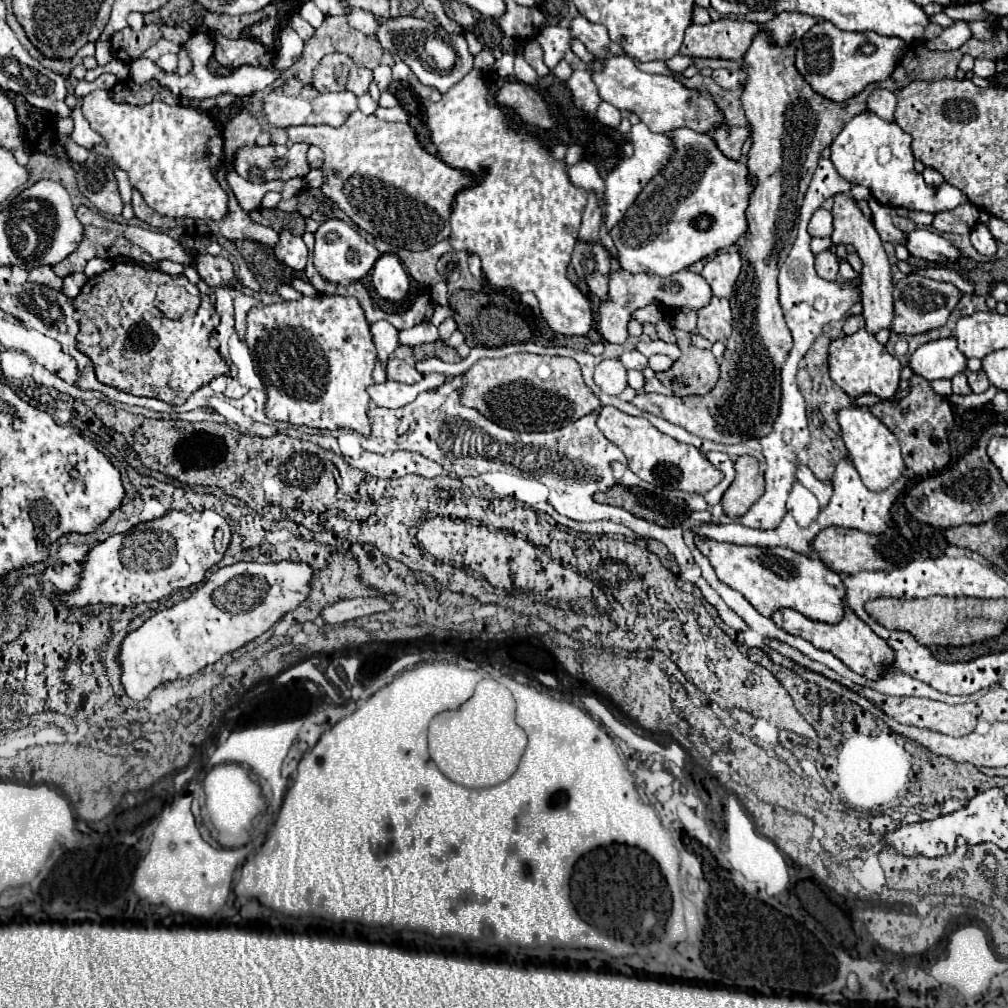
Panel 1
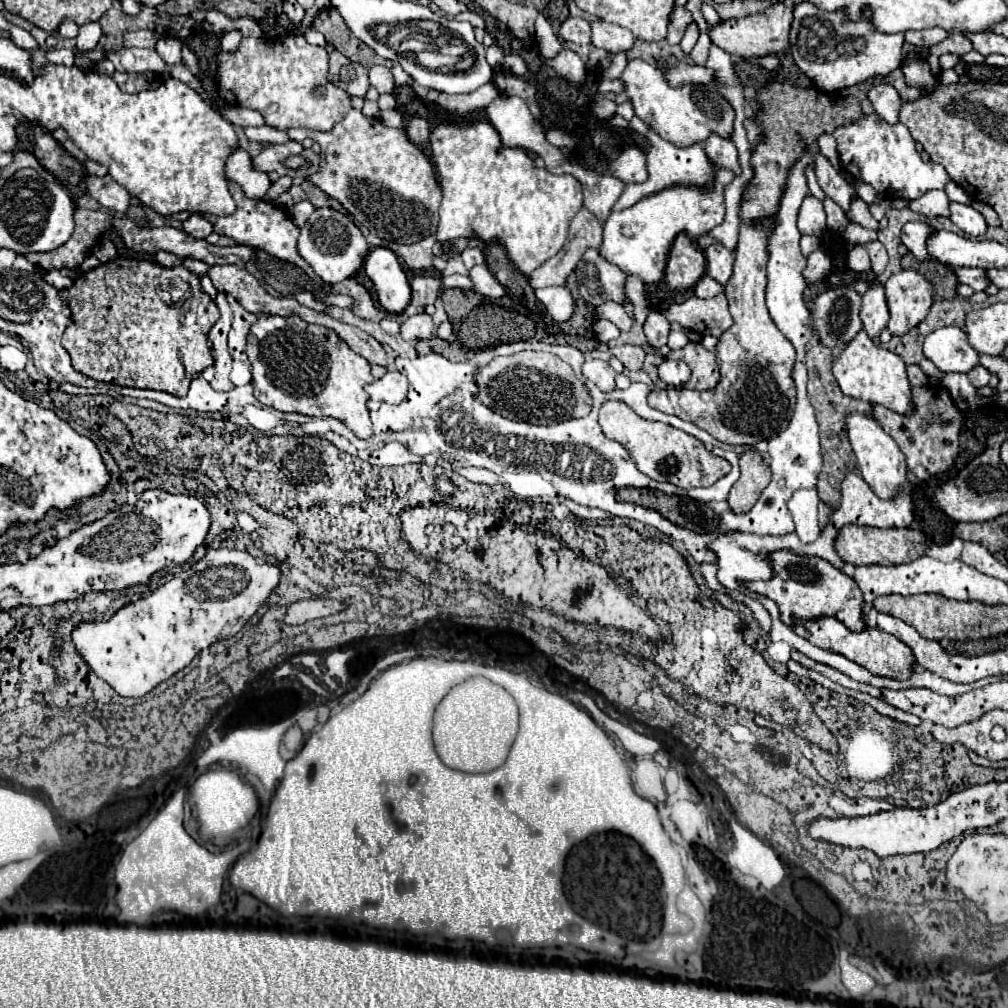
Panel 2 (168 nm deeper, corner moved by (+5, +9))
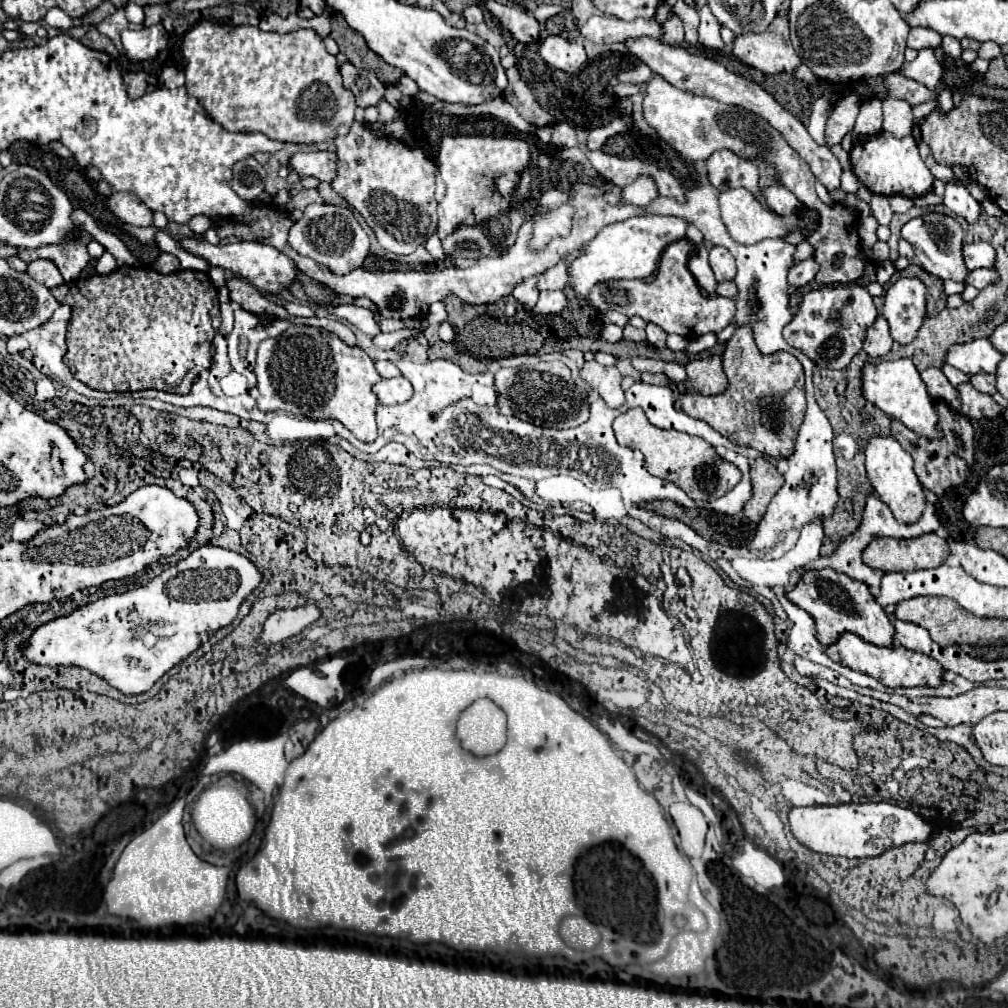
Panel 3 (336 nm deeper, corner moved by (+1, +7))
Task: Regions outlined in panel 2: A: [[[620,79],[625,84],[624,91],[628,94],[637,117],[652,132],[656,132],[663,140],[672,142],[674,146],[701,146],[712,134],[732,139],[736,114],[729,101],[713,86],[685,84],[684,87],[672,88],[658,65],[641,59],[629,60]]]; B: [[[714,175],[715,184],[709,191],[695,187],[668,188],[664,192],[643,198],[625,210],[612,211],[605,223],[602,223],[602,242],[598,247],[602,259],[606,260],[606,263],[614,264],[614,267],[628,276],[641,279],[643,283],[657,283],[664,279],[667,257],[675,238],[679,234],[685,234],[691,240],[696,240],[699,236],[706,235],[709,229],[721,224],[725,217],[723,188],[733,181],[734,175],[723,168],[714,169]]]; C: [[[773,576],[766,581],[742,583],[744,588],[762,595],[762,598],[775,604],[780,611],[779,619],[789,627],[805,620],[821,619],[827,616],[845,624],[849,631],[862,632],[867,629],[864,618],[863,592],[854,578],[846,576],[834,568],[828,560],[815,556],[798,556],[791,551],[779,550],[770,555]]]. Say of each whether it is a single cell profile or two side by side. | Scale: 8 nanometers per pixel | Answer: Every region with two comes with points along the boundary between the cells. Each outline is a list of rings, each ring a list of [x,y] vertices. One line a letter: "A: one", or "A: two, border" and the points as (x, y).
A: one
B: one
C: one

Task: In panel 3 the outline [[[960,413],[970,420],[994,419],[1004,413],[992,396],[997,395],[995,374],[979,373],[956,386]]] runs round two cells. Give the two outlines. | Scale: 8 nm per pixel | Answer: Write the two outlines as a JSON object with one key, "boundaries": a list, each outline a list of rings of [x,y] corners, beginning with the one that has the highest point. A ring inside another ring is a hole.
{"boundaries":[[[[979,373],[974,376],[969,376],[969,383],[972,384],[975,390],[990,394],[997,395],[996,376],[995,374]]],[[[968,382],[956,386],[960,400],[960,413],[970,420],[994,419],[1004,413],[1004,407],[999,405],[992,395],[975,390]]]]}

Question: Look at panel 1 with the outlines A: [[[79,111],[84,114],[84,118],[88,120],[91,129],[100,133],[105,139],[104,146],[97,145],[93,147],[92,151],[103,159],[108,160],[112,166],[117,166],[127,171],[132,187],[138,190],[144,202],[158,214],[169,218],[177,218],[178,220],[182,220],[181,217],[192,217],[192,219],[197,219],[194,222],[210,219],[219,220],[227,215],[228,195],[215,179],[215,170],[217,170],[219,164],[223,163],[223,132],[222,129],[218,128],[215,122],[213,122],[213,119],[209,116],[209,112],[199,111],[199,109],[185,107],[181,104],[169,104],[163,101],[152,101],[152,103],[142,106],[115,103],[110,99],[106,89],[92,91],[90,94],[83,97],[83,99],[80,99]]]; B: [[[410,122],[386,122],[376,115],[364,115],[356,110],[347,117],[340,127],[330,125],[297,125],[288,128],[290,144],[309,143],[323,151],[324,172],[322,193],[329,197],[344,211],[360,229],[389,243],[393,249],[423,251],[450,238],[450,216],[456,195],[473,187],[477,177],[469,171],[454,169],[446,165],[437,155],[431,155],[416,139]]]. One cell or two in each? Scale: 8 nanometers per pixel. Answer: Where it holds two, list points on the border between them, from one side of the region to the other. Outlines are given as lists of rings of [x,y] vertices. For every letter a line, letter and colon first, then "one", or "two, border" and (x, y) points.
A: one
B: one

